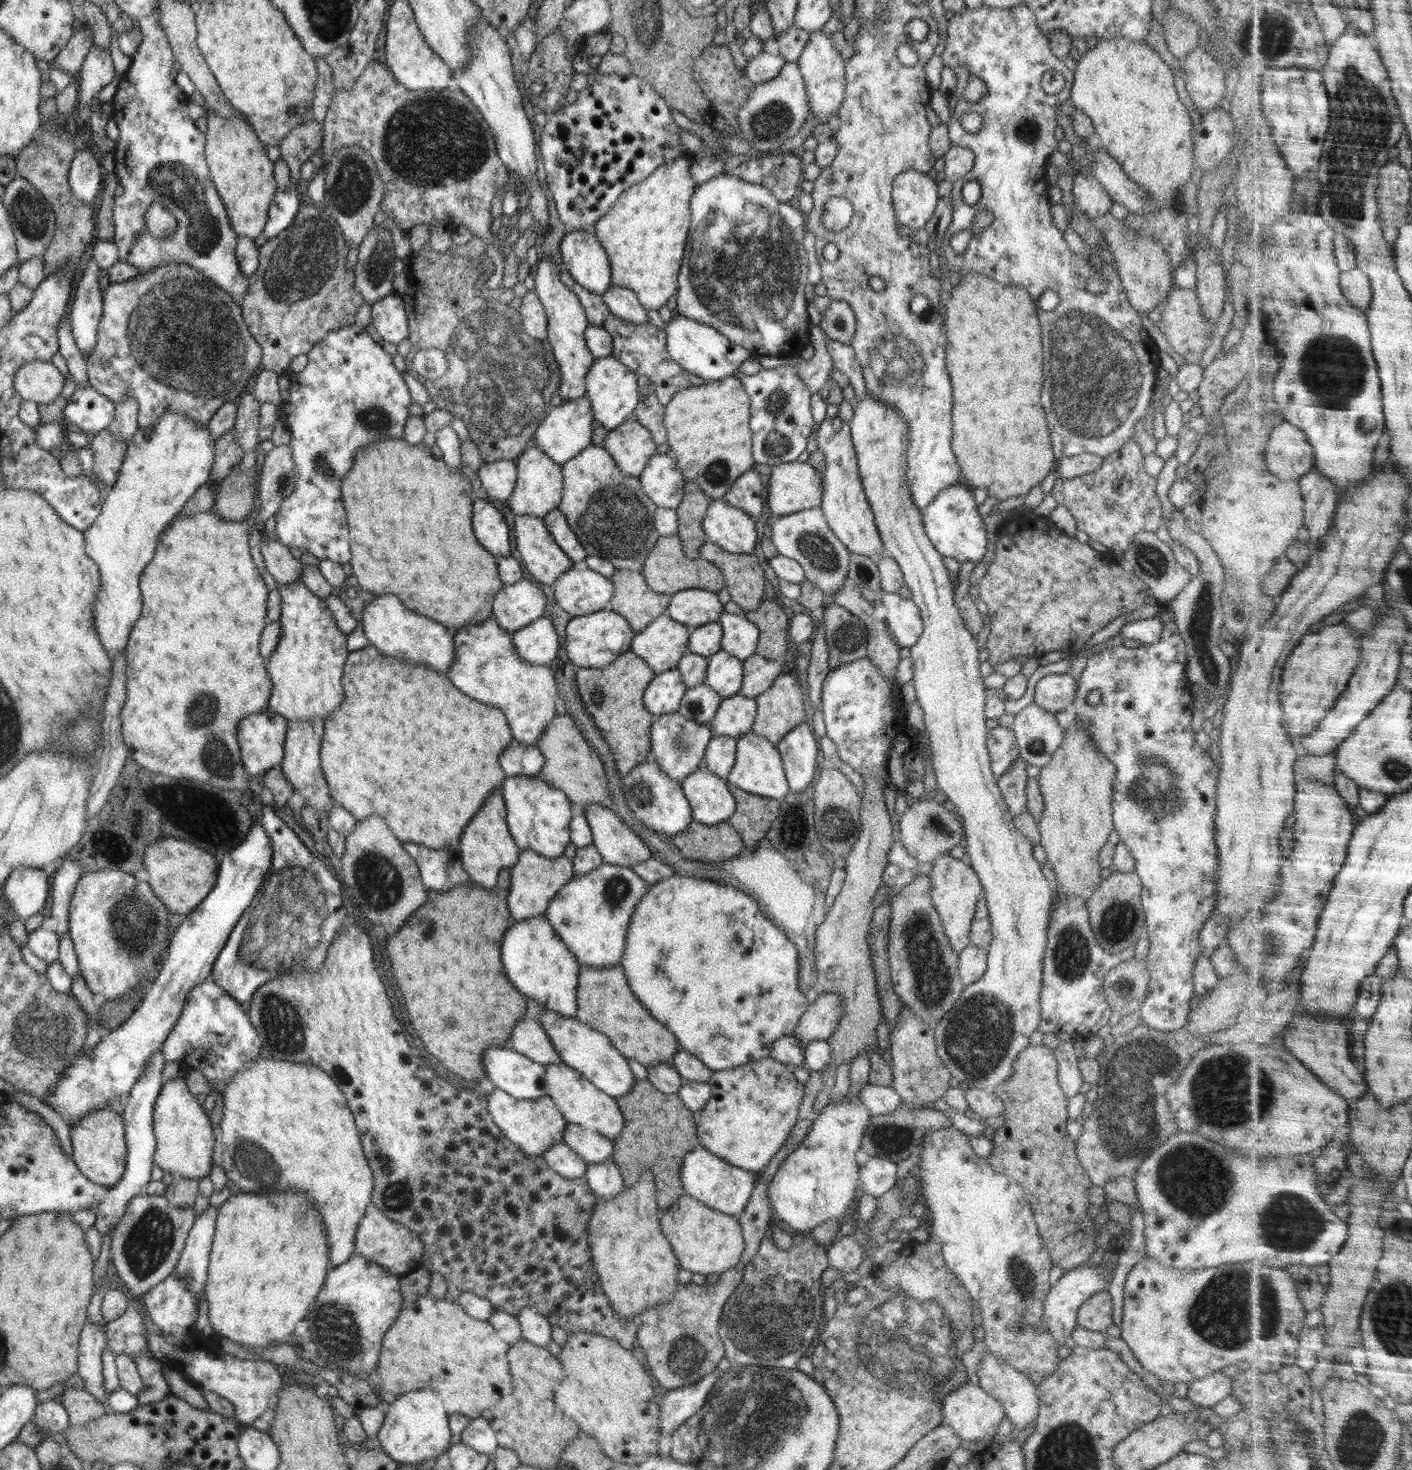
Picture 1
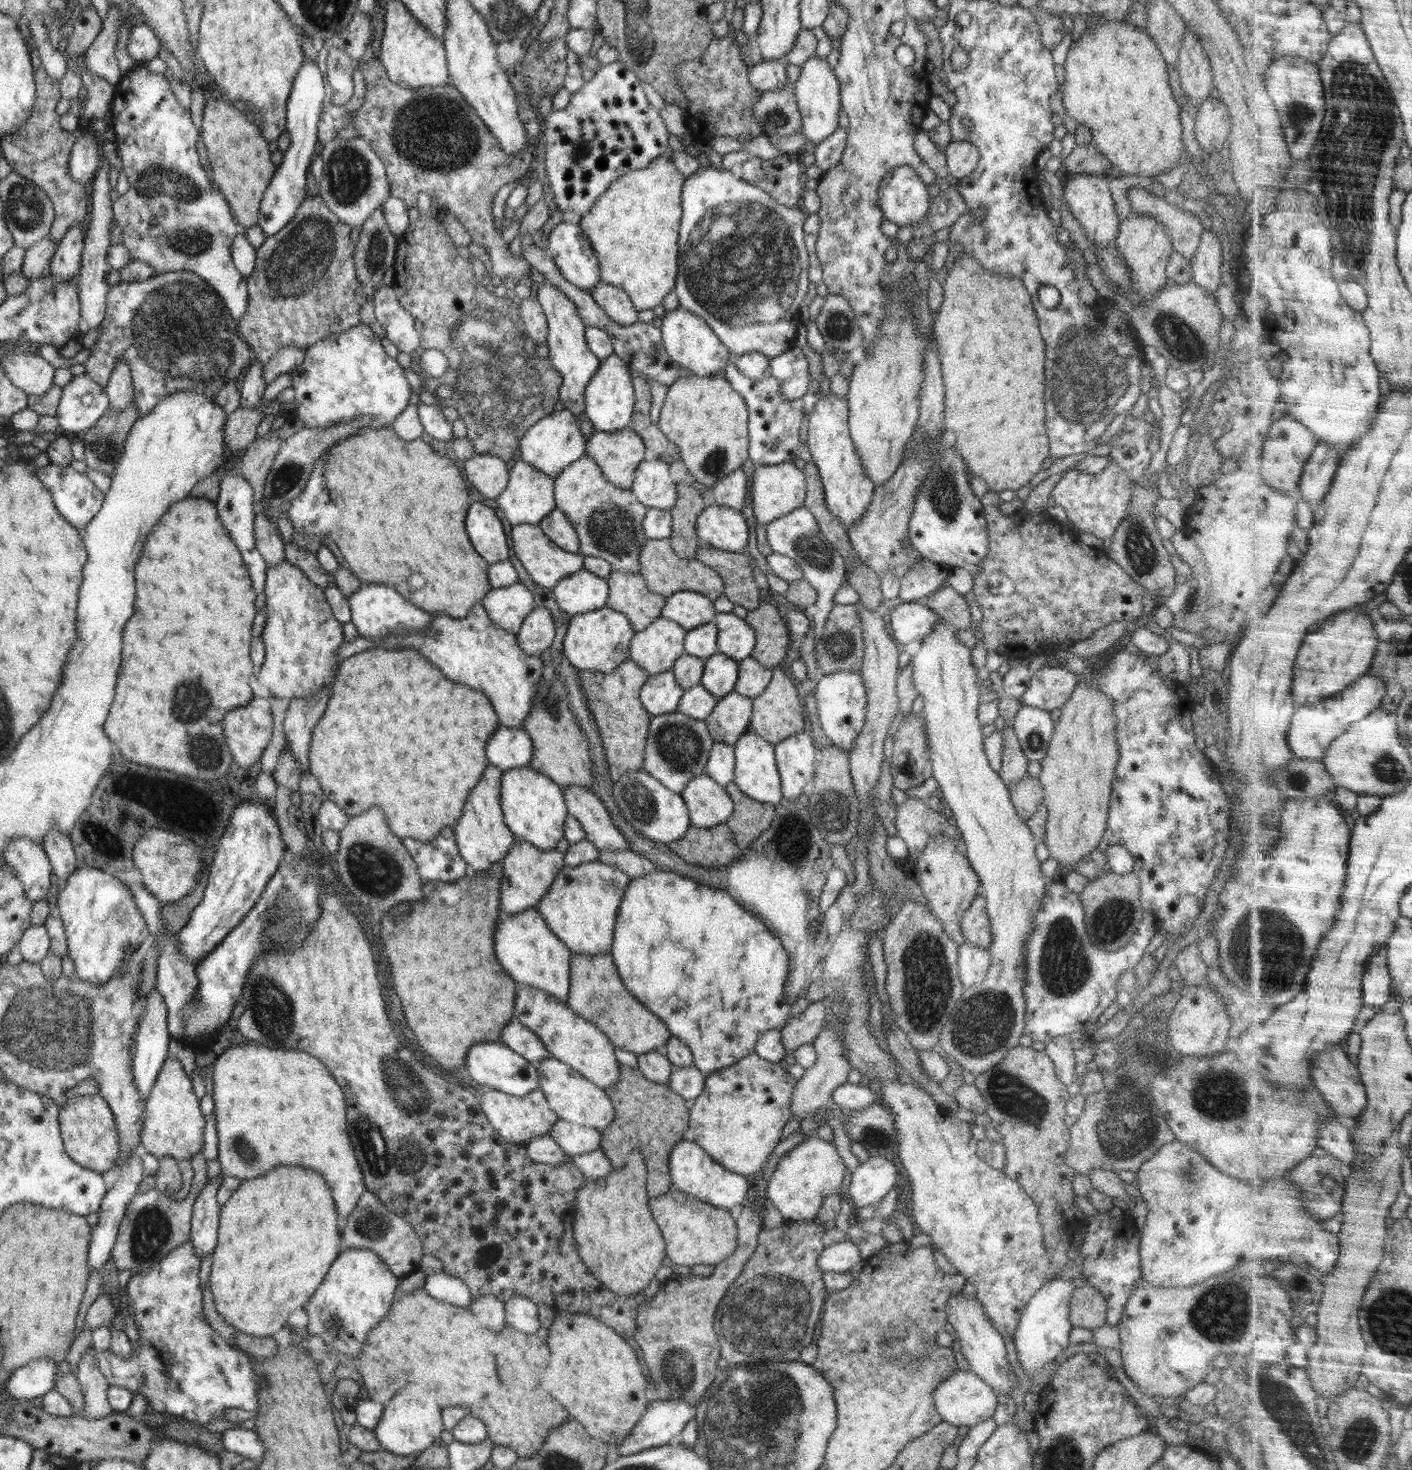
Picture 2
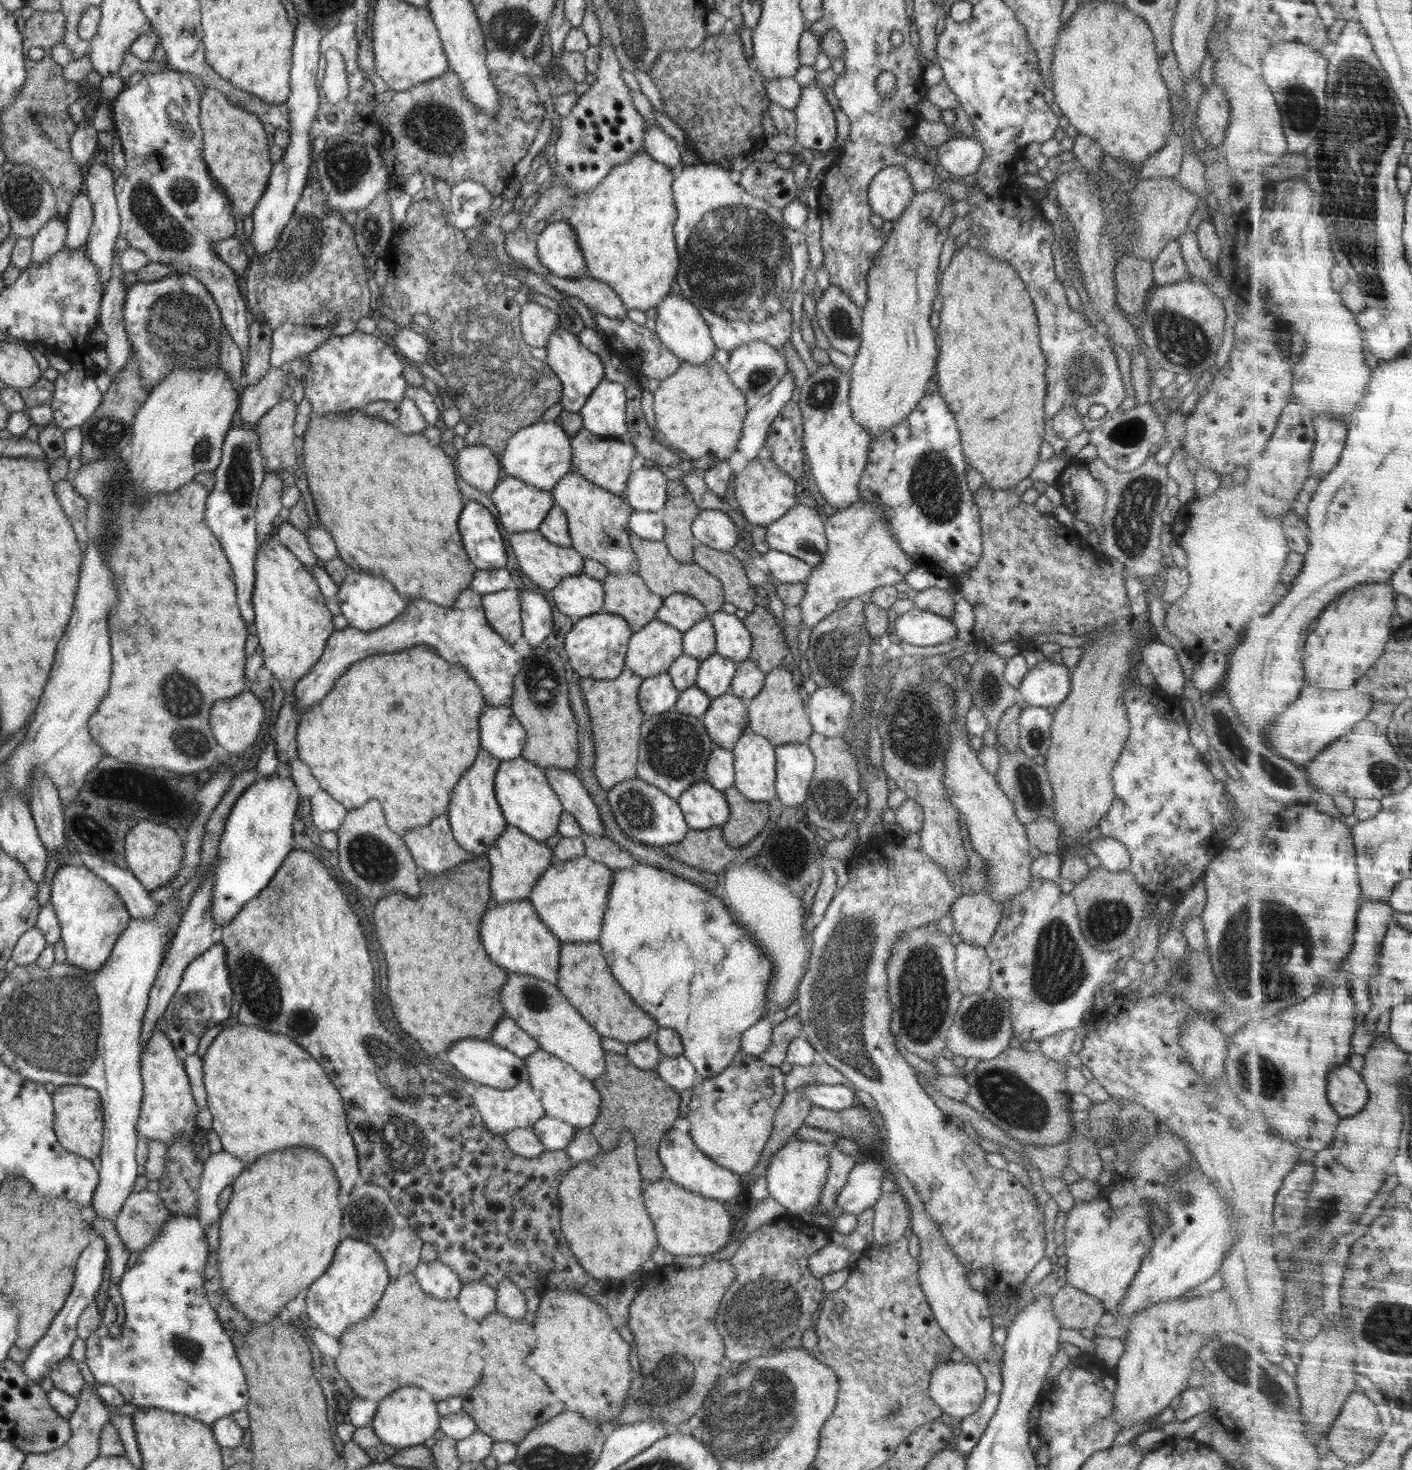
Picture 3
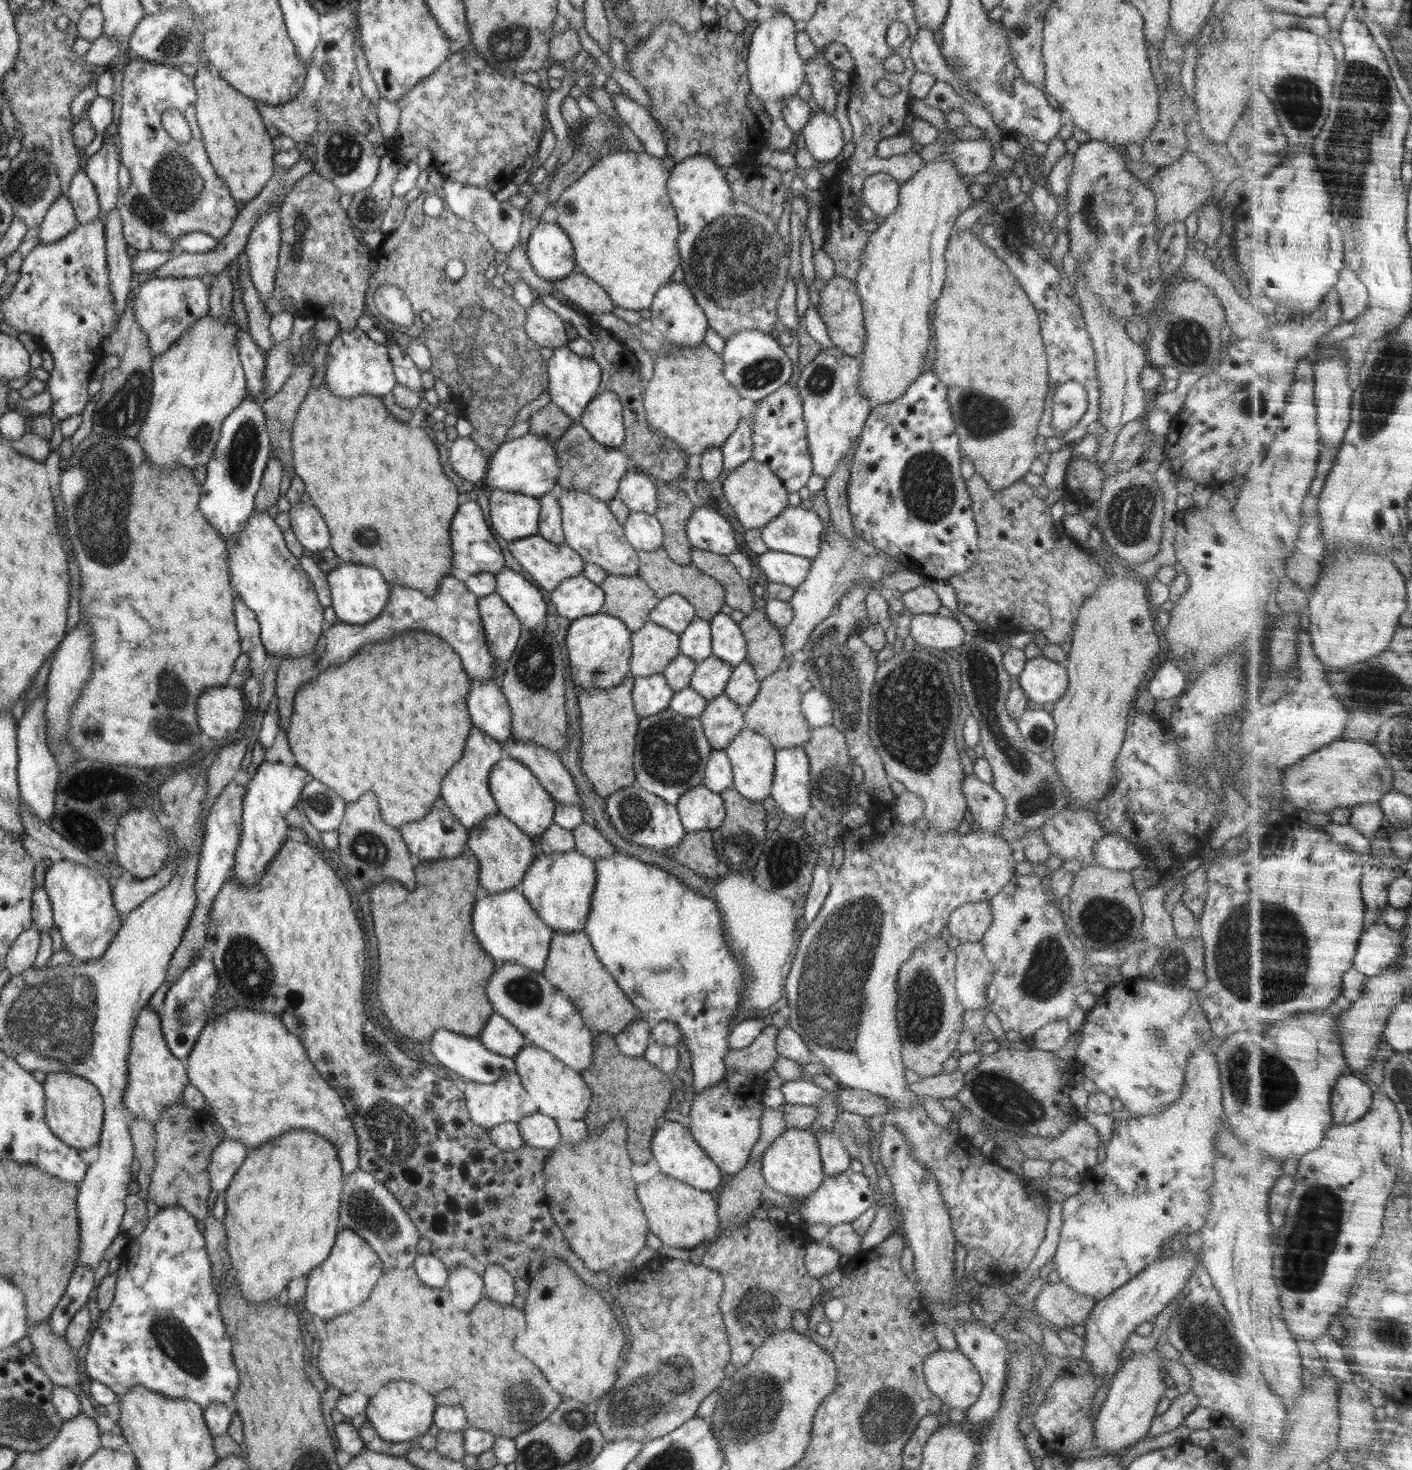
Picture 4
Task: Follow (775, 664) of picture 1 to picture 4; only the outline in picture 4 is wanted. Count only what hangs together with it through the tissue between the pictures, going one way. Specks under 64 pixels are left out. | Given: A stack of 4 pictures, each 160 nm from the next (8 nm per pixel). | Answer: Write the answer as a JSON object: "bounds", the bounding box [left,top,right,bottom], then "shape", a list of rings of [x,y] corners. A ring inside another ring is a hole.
{"bounds":[724,661,761,712],"shape":[[[744,661],[738,666],[733,667],[730,681],[724,689],[724,694],[739,705],[740,710],[745,712],[745,709],[752,704],[760,689],[761,682],[756,679],[756,673],[753,666]]]}

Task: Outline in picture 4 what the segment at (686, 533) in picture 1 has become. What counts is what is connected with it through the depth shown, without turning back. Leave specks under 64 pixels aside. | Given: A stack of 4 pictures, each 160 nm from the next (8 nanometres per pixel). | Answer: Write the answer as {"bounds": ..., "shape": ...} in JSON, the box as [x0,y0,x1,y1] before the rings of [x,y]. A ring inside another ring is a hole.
{"bounds":[653,480,695,566],"shape":[[[653,480],[658,506],[655,517],[663,528],[663,546],[667,555],[680,566],[691,564],[692,544],[686,535],[686,523],[695,509],[684,490],[673,482]]]}

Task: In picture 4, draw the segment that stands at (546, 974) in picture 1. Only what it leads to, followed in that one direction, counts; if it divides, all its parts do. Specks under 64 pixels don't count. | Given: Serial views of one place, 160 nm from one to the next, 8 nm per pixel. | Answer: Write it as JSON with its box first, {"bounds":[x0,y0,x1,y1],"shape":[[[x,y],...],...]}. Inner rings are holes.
{"bounds":[472,889,554,972],"shape":[[[519,889],[488,894],[474,904],[472,928],[482,948],[496,962],[516,963],[542,972],[550,952],[554,929],[542,921]]]}

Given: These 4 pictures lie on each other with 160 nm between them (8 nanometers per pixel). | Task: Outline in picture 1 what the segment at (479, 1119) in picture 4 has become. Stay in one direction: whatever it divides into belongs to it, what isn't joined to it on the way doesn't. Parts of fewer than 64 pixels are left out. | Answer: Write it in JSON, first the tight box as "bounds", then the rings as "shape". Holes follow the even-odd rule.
{"bounds":[485,1089,568,1156],"shape":[[[500,1089],[485,1095],[487,1109],[496,1126],[528,1156],[544,1156],[548,1148],[563,1142],[563,1132],[568,1122],[546,1094],[534,1100],[518,1099]]]}

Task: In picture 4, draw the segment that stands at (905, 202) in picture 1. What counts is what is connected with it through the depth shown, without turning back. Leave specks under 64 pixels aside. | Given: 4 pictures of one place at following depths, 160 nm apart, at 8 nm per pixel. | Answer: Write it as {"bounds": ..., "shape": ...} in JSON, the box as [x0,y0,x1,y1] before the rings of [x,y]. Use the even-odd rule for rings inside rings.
{"bounds":[861,172,901,218],"shape":[[[877,172],[864,180],[861,190],[864,204],[870,207],[876,215],[885,218],[898,207],[901,184],[888,173]]]}

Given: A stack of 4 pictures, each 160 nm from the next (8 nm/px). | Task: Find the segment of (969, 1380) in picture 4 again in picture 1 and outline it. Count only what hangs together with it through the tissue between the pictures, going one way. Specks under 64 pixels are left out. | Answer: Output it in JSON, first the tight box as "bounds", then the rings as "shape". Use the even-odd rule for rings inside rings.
{"bounds":[941,1382,1006,1444],"shape":[[[966,1382],[962,1388],[950,1392],[941,1402],[943,1423],[947,1425],[956,1436],[970,1442],[984,1441],[989,1444],[997,1438],[997,1430],[1002,1420],[1006,1418],[1003,1406],[998,1400],[989,1396],[979,1386]]]}

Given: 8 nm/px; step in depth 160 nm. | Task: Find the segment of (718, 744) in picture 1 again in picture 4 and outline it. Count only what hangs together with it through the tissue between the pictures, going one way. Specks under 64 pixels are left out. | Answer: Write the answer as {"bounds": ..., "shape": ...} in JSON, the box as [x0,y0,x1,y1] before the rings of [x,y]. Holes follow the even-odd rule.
{"bounds":[703,750,733,793],"shape":[[[711,750],[705,768],[703,785],[716,793],[733,788],[732,765],[724,750]]]}

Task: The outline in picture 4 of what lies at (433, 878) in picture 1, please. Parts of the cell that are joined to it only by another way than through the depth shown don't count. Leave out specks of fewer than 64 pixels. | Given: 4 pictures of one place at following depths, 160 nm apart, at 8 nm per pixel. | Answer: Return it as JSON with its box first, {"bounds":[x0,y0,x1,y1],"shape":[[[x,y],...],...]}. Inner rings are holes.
{"bounds":[397,796,469,862],"shape":[[[441,796],[435,800],[430,812],[423,819],[415,819],[412,822],[401,824],[397,829],[415,861],[419,862],[434,862],[444,857],[454,858],[458,856],[464,850],[464,844],[467,843],[469,833],[467,828],[464,828],[456,820],[450,807]]]}

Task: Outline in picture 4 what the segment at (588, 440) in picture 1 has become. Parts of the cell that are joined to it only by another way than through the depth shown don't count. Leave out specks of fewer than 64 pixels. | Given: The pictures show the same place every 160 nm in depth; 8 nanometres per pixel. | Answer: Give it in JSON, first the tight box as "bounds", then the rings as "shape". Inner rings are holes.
{"bounds":[483,433,560,498],"shape":[[[529,433],[510,442],[503,442],[489,460],[488,474],[483,487],[488,491],[498,489],[538,498],[543,494],[555,492],[558,488],[560,465],[558,465],[558,457],[553,446],[552,441]]]}

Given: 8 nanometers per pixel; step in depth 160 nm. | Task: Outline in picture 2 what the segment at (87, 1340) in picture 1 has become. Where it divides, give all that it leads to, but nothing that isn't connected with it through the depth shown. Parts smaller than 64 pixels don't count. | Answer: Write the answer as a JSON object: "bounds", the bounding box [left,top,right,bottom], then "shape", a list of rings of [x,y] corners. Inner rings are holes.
{"bounds":[75,1347,114,1421],"shape":[[[92,1347],[86,1350],[75,1372],[84,1396],[84,1409],[79,1416],[88,1421],[104,1419],[114,1413],[107,1398],[108,1380],[100,1373],[91,1350]]]}

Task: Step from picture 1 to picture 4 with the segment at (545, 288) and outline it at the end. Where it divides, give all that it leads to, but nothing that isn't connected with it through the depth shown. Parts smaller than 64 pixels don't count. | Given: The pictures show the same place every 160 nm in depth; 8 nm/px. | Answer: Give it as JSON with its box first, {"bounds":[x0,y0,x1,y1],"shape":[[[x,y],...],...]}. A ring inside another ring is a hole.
{"bounds":[547,344,601,421],"shape":[[[566,344],[560,348],[553,349],[554,353],[547,360],[547,373],[549,376],[548,392],[552,403],[564,411],[572,421],[580,421],[586,406],[594,399],[600,391],[601,368],[600,365],[590,357],[582,357],[570,350]]]}

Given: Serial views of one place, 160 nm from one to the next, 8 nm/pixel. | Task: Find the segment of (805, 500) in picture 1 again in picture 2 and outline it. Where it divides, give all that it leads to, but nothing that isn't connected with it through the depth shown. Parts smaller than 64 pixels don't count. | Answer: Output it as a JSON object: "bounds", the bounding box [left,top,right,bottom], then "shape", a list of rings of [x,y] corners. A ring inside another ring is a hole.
{"bounds":[749,462,807,525],"shape":[[[791,462],[772,464],[772,466],[756,466],[749,486],[749,495],[749,502],[752,503],[757,524],[767,525],[772,520],[803,506],[807,495],[806,474]]]}

